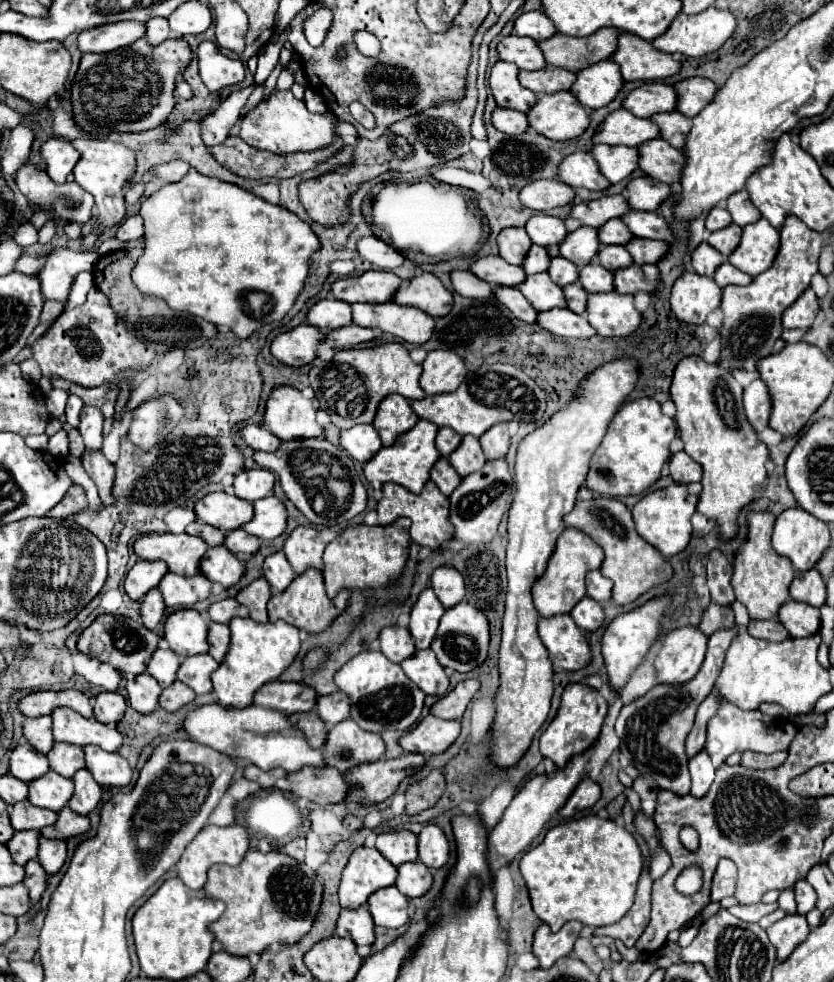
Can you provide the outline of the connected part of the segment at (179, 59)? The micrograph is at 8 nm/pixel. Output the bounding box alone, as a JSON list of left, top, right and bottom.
[70,38,190,136]

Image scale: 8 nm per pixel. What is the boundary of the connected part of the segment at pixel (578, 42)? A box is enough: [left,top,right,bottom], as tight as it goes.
[538,30,618,72]

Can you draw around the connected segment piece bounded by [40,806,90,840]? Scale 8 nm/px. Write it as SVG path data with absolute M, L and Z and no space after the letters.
M64 806L60 812L58 812L58 822L54 826L46 826L40 834L44 838L70 838L70 836L78 836L78 834L84 834L88 832L90 828L90 822L86 816L80 816L80 814L74 814L68 806Z

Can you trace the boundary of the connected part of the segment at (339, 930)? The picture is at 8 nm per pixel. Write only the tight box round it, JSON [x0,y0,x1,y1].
[336,906,374,946]

